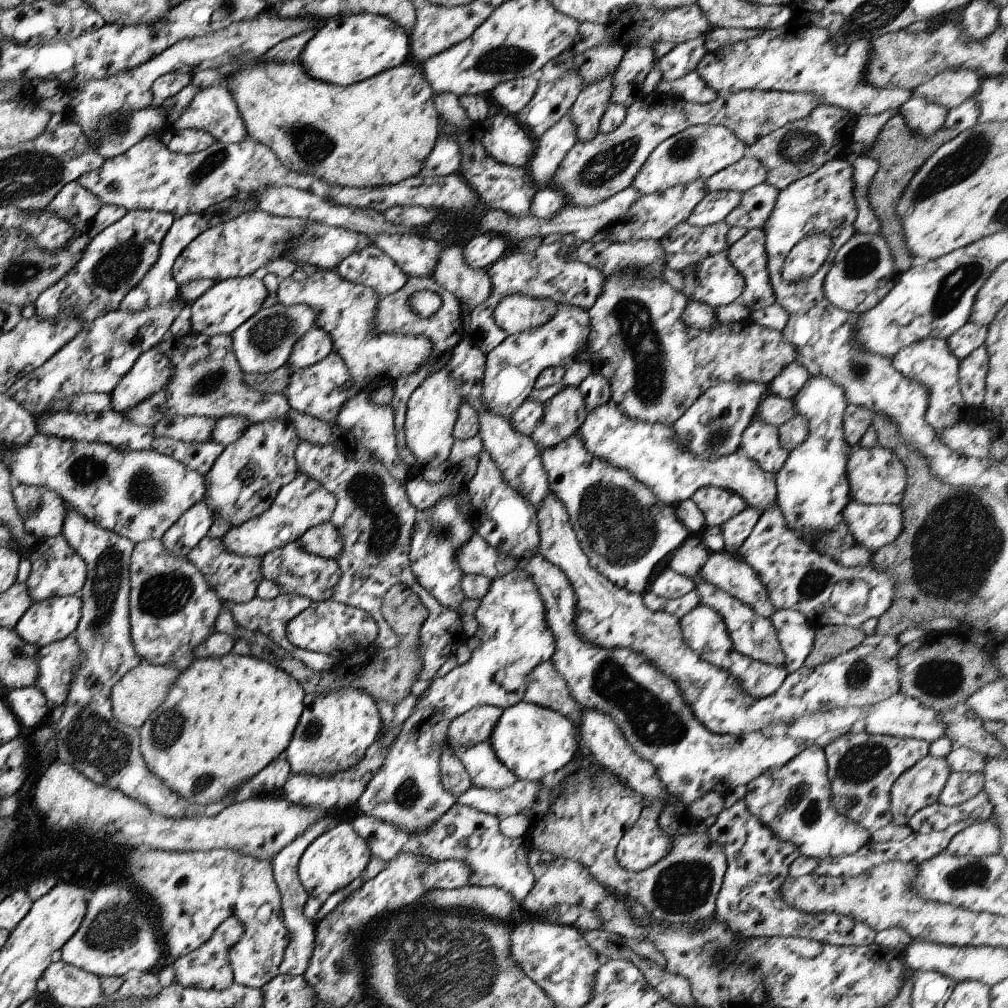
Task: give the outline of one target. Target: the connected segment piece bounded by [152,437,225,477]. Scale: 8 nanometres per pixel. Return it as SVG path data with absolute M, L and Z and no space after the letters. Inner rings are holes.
M154 437L152 447L160 454L172 456L202 477L205 477L217 457L225 450L224 446L212 440L202 443L184 443L165 437Z

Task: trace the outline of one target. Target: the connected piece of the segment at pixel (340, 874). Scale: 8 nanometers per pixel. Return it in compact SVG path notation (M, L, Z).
M339 820L336 826L318 836L306 848L299 861L299 880L309 897L328 898L358 878L371 861L366 840L356 834L350 823Z

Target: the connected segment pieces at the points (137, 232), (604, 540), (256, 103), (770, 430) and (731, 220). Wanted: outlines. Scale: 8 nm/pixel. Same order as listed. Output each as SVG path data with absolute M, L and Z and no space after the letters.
M156 210L128 211L118 222L90 239L76 266L36 298L35 316L54 318L64 310L72 310L72 314L86 323L119 310L126 294L136 288L156 264L162 240L174 220L172 214Z
M578 433L554 448L541 450L541 460L551 479L550 491L564 504L590 567L620 589L643 595L656 565L690 535L677 518L678 506L657 500L648 486L640 484L640 480L636 482L628 470L620 470L604 462L602 457L592 456Z
M234 60L227 73L224 84L233 94L248 137L268 146L288 170L322 178L324 182L335 186L373 188L399 184L408 178L417 177L441 134L441 121L433 102L432 88L422 72L412 64L384 70L349 86L337 86L310 78L302 66L302 60Z
M758 419L744 430L741 438L738 452L756 462L767 474L778 473L789 456L789 452L779 444L778 429Z
M770 184L754 186L751 190L742 193L740 205L726 216L726 224L730 227L746 228L746 230L763 230L768 216L774 210L778 194L779 191Z

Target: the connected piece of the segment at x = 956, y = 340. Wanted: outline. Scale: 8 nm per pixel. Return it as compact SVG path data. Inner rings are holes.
M974 322L964 324L956 334L952 334L946 340L948 342L948 348L950 348L952 354L960 361L968 358L974 350L985 345L988 336L988 327L974 324Z

